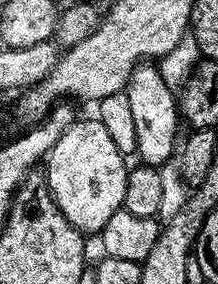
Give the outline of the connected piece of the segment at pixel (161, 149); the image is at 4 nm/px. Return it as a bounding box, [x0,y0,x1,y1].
[123,63,179,167]

